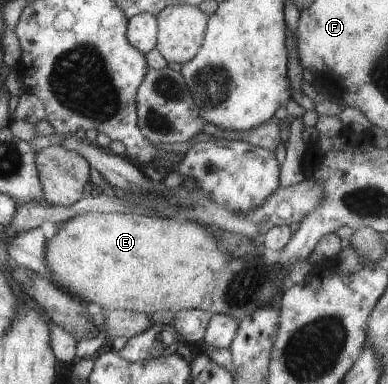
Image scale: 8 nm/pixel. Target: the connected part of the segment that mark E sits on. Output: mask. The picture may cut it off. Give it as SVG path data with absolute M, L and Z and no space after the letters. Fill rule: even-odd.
M89 211L89 213L75 215L74 219L67 219L65 223L58 224L53 237L45 241L45 265L49 267L49 273L53 273L53 281L59 284L63 291L66 291L74 298L81 299L81 301L91 304L94 308L103 309L105 315L111 313L111 311L132 311L153 314L155 311L178 312L181 310L201 309L211 316L215 314L233 315L233 317L240 322L241 319L253 315L257 309L271 305L283 291L288 290L293 285L293 281L287 279L287 273L285 273L285 271L281 271L281 269L277 269L275 265L269 265L269 263L265 261L263 251L264 249L259 249L259 253L253 251L251 255L245 255L245 257L233 257L233 255L225 253L225 251L219 247L217 237L215 237L213 233L209 233L205 227L201 227L201 225L197 225L197 223L190 222L189 220L183 222L132 213L95 213Z

